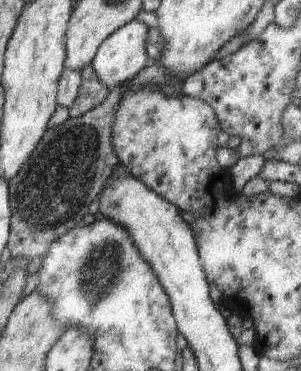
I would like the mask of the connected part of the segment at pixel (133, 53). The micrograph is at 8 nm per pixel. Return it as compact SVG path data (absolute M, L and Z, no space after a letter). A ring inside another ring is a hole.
M134 19L111 34L98 48L98 52L92 59L92 70L96 72L96 78L108 89L115 85L121 85L132 80L141 70L144 70L152 60L146 52L148 42L148 30L146 24Z

